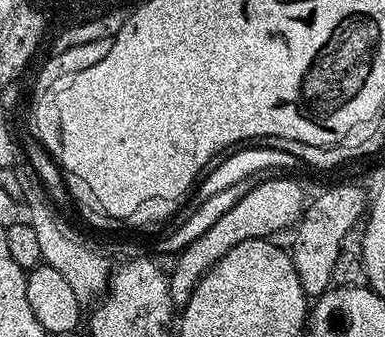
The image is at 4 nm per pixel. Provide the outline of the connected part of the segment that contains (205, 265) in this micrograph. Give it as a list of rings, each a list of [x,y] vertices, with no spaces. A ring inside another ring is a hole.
[[[271,176],[268,178],[271,178],[268,182],[256,181],[255,187],[245,192],[245,196],[241,196],[241,200],[237,200],[237,204],[233,204],[233,208],[229,208],[229,212],[225,212],[225,216],[221,216],[221,220],[217,220],[213,228],[209,228],[209,232],[197,236],[197,240],[193,240],[193,244],[189,244],[189,248],[185,248],[174,259],[175,267],[169,270],[167,280],[172,307],[182,308],[189,304],[197,284],[207,275],[215,262],[221,260],[225,252],[229,252],[229,248],[254,238],[270,239],[278,230],[283,230],[286,226],[294,227],[302,218],[305,197],[303,198],[302,188],[291,179],[293,177]]]

